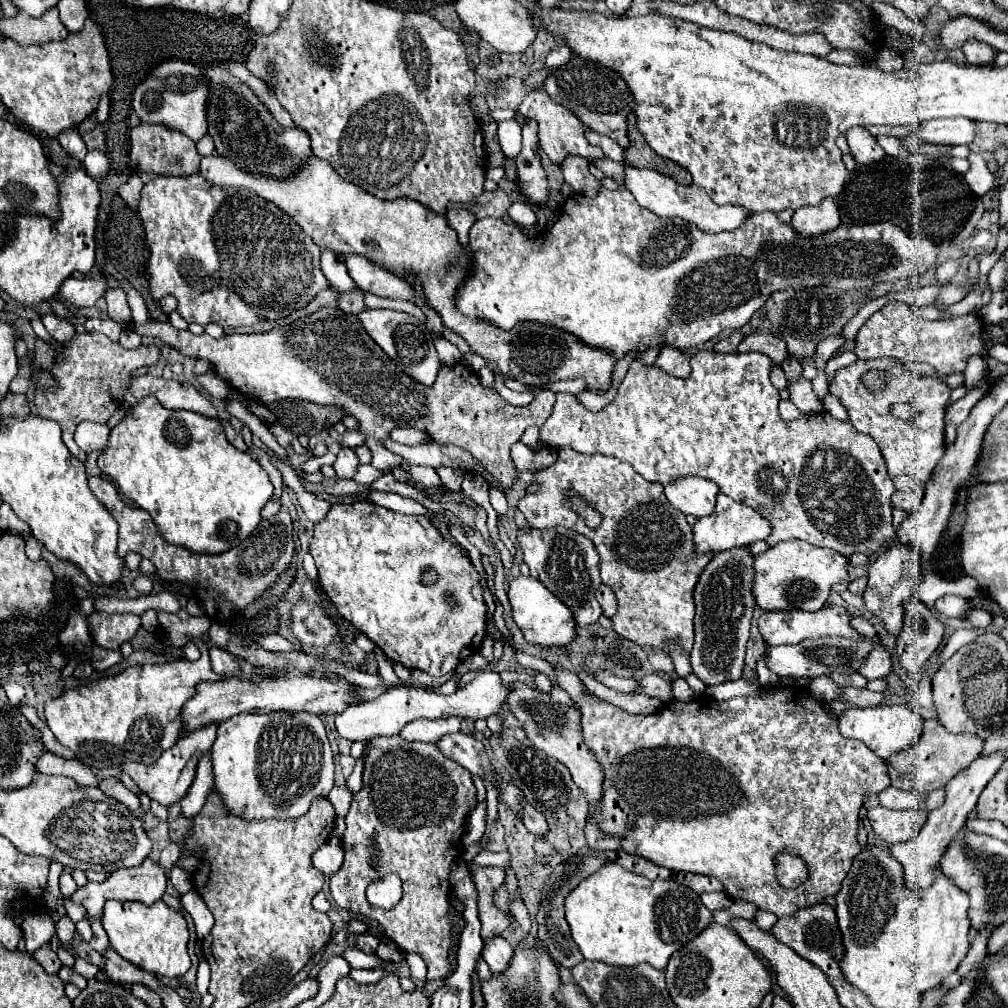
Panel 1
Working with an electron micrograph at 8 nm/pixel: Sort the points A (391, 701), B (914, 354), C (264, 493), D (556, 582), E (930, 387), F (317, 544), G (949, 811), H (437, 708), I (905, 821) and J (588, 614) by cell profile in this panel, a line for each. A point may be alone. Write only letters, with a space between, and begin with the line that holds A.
A H
B
C
D J
E
F
G
I

